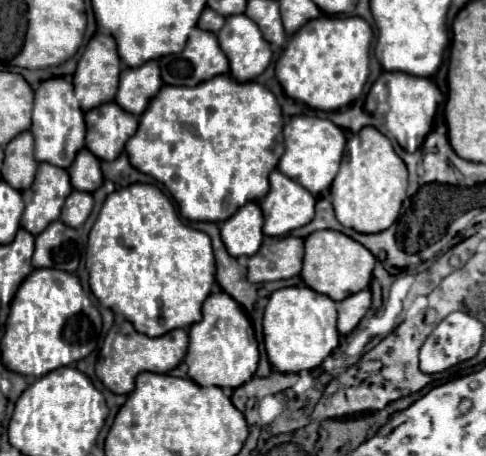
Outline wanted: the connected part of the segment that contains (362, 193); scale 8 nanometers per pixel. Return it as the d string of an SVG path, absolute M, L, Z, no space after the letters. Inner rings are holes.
M364 127L348 139L340 171L330 187L336 219L358 233L380 233L388 229L400 215L406 197L408 171L404 161L396 155L392 143L374 127Z

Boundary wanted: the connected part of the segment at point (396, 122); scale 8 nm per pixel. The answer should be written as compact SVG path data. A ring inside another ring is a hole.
M384 71L372 85L364 107L400 143L404 151L414 153L424 143L424 137L432 127L432 119L436 115L440 101L442 101L442 93L430 79L414 77L398 71L394 73Z

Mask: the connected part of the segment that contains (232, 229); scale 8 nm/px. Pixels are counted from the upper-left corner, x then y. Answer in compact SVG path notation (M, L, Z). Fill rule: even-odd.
M248 203L238 209L230 219L222 223L222 241L232 257L252 257L264 239L262 211L256 203Z

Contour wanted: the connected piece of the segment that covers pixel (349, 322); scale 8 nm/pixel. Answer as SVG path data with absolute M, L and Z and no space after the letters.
M364 289L360 293L354 293L352 297L346 297L338 303L338 331L340 335L352 333L366 311L370 309L370 291Z

